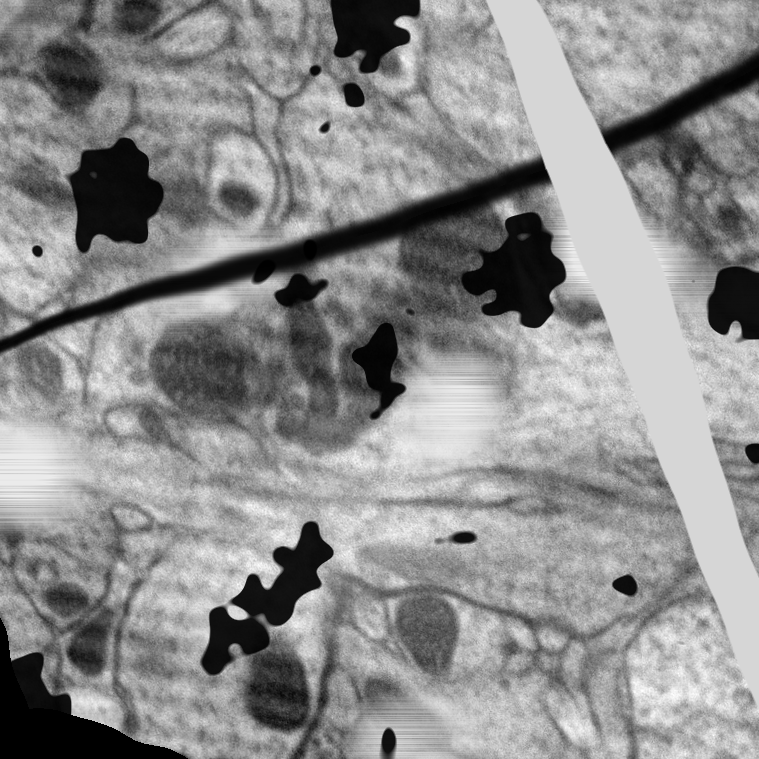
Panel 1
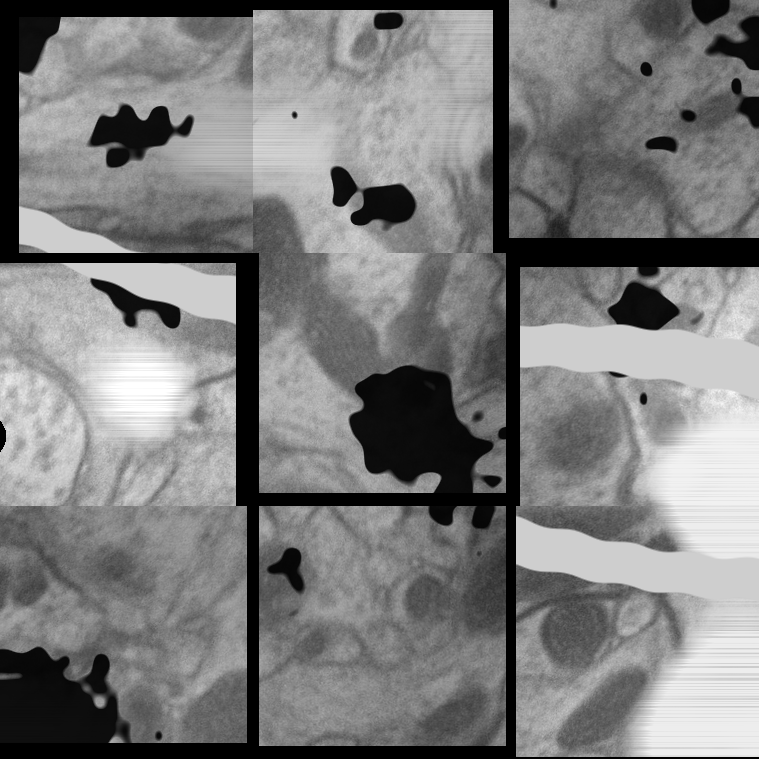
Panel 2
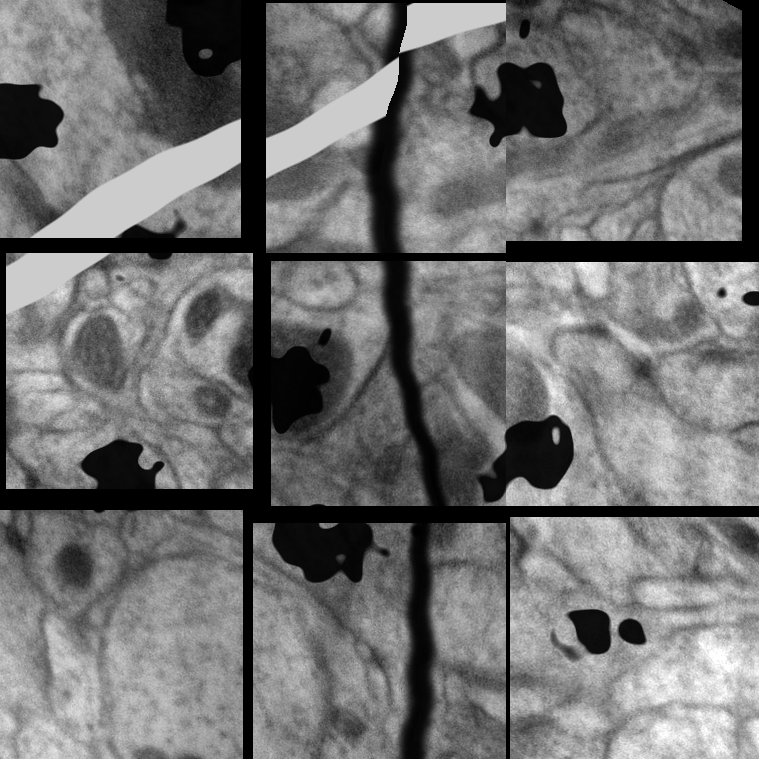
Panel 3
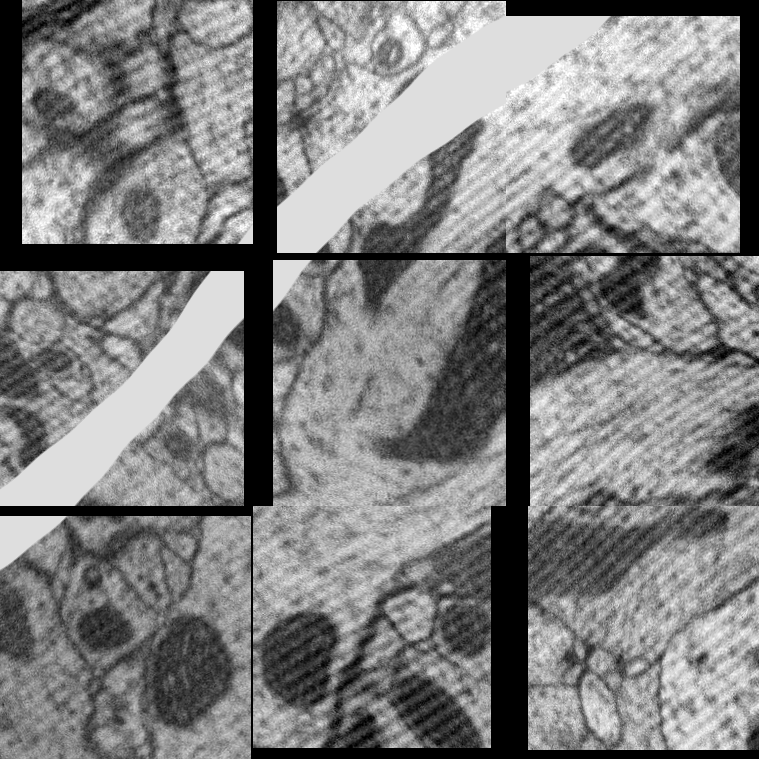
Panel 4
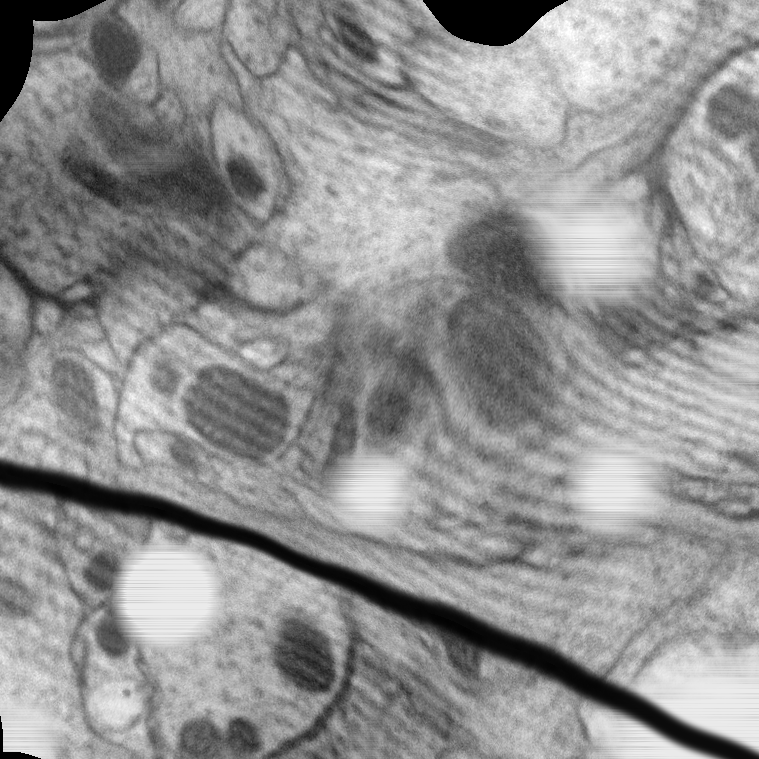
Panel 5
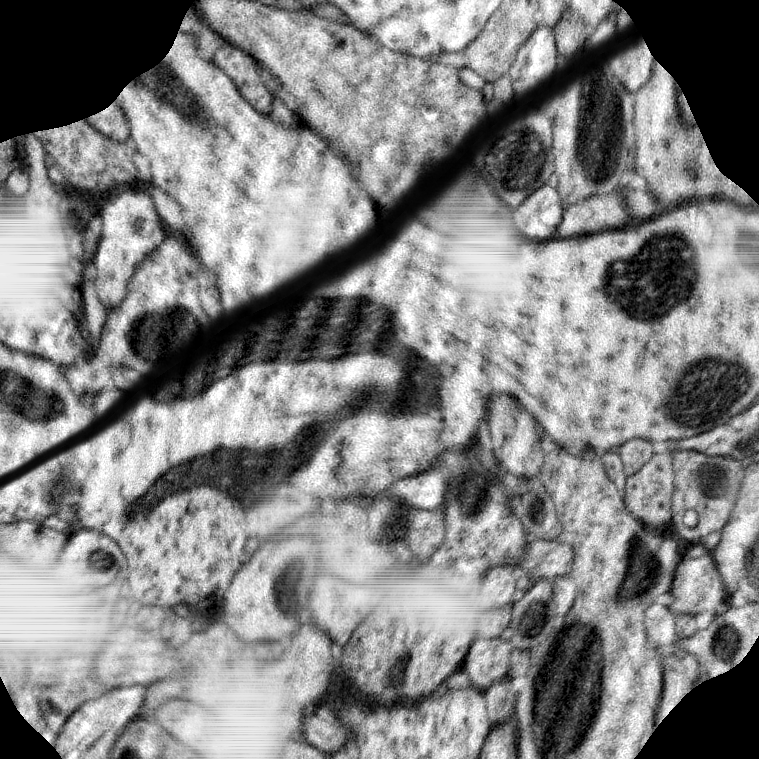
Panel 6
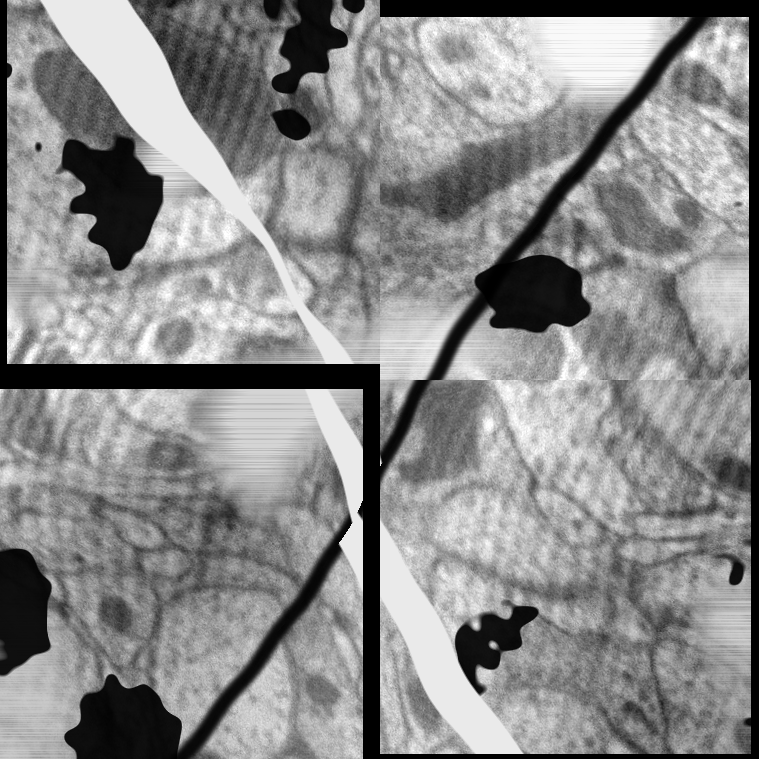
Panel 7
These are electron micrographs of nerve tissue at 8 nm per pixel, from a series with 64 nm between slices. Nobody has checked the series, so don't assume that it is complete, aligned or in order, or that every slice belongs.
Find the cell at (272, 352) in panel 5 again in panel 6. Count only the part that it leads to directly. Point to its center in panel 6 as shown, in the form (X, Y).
(423, 490)

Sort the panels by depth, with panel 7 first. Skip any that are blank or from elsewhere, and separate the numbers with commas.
7, 3, 5, 1, 2, 6, 4

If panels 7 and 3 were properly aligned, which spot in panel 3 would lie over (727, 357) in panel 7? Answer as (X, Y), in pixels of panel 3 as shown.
(709, 425)

